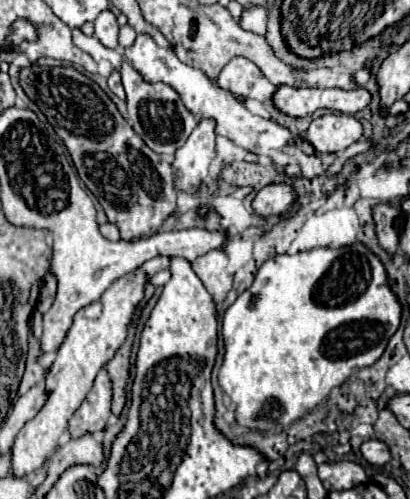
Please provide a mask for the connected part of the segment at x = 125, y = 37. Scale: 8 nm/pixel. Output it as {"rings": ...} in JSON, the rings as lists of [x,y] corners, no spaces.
{"rings":[[[128,25],[120,27],[120,35],[118,35],[120,47],[130,47],[134,43],[134,39],[136,39],[136,31],[132,31],[132,27],[128,27]]]}

